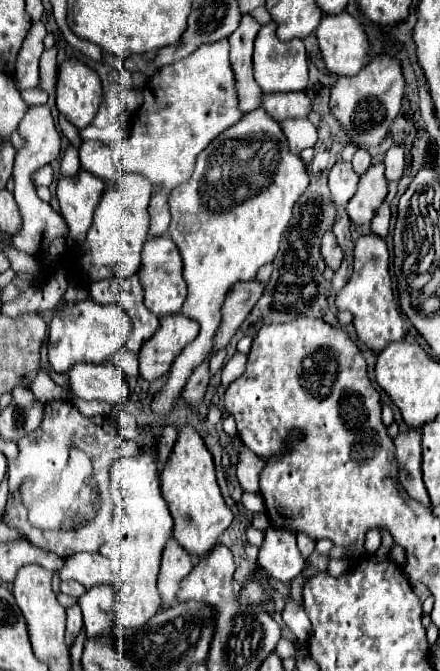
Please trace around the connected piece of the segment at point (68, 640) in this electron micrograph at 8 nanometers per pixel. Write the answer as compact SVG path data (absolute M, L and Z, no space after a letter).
M79 605L75 607L69 607L67 609L67 627L65 627L65 645L71 647L77 639L77 635L81 633L83 629L83 617L81 617L81 609Z

